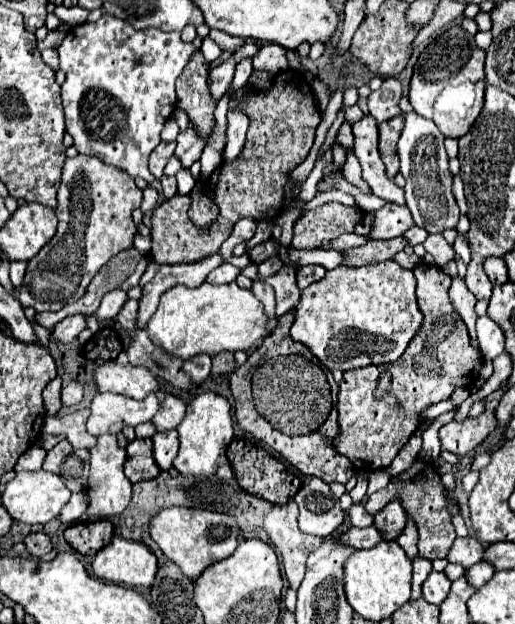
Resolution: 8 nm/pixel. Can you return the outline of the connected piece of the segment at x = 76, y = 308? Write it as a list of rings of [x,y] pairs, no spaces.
[[[130,248],[130,250],[122,250],[122,254],[116,254],[106,266],[102,266],[102,270],[94,276],[94,280],[90,282],[90,286],[86,288],[86,294],[78,300],[78,302],[74,302],[74,304],[70,304],[70,306],[64,306],[62,310],[58,310],[58,312],[46,312],[46,314],[36,314],[36,322],[38,324],[42,324],[44,328],[48,328],[48,330],[52,330],[54,328],[54,324],[56,322],[60,322],[62,318],[66,318],[66,316],[72,316],[72,314],[94,314],[96,310],[98,310],[98,306],[100,306],[100,300],[104,298],[104,294],[106,292],[110,292],[110,290],[114,290],[114,288],[122,288],[122,290],[128,290],[128,288],[132,288],[132,286],[136,286],[138,284],[138,280],[140,280],[140,276],[144,274],[144,270],[146,270],[146,266],[148,266],[148,262],[152,260],[152,256],[150,254],[142,254],[142,252],[138,252],[136,248]]]

